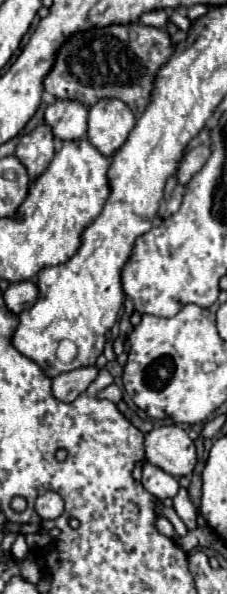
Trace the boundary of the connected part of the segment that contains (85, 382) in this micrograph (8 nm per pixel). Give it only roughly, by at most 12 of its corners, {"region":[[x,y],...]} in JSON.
{"region":[[89,366],[53,378],[53,396],[73,402],[95,380]]}

